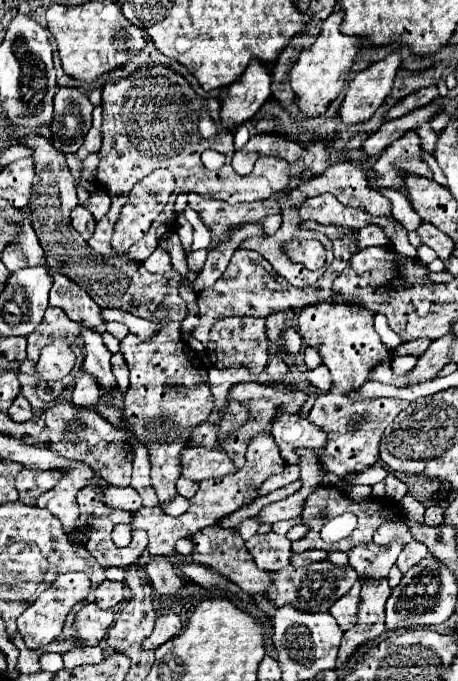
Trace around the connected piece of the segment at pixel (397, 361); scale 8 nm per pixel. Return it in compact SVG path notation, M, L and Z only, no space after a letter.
M396 356L392 359L391 366L396 375L403 375L414 368L417 360L414 356Z

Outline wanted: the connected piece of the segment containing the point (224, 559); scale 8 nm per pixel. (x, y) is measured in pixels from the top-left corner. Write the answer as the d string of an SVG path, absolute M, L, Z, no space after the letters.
M212 525L192 534L190 536L192 544L194 544L194 550L192 554L212 554L212 564L206 564L208 568L212 570L218 570L222 572L228 580L232 580L234 584L238 584L244 592L248 594L264 594L270 586L270 574L256 568L250 552L244 548L244 540L240 534L236 534L234 530L226 530L226 528L221 528L220 526Z

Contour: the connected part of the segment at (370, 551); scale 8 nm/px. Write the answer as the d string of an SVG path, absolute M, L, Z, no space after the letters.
M392 542L390 546L376 546L372 544L360 544L348 552L350 566L358 572L358 578L364 582L370 580L382 580L388 576L390 568L394 566L398 554L402 552L402 544Z

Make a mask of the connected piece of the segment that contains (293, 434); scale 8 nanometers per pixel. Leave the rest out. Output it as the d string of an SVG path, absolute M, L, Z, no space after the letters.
M278 414L272 424L272 436L286 464L298 464L298 446L320 452L326 442L326 434L298 414Z

